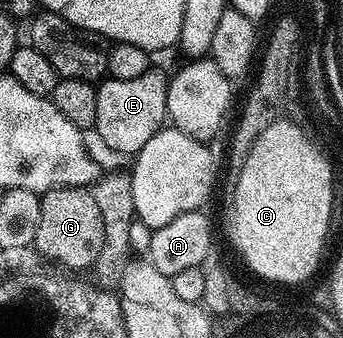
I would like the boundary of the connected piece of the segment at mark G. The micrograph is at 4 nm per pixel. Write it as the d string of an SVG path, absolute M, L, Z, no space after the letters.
M55 187L40 195L42 221L38 221L38 233L34 244L44 259L69 267L69 272L86 272L93 266L102 250L103 221L101 210L88 187Z

